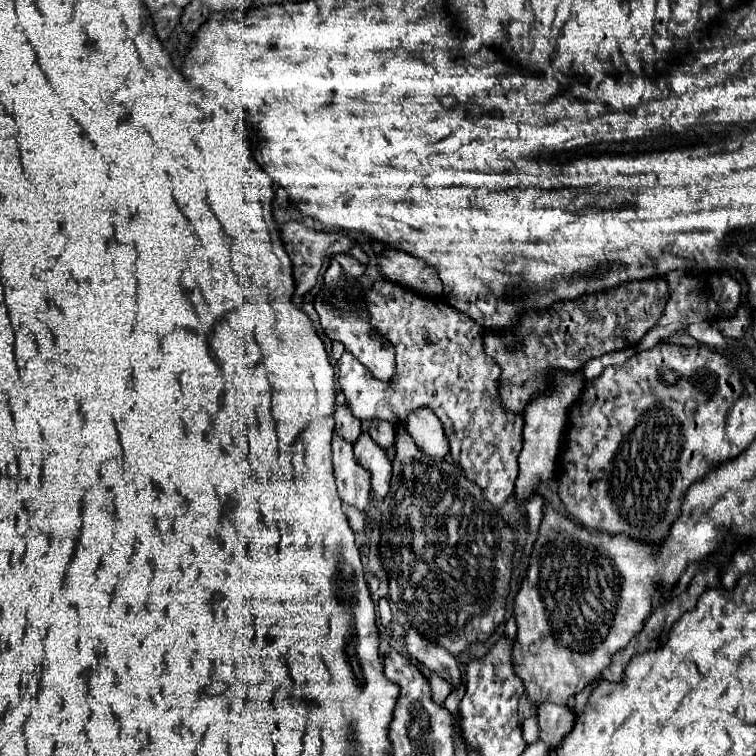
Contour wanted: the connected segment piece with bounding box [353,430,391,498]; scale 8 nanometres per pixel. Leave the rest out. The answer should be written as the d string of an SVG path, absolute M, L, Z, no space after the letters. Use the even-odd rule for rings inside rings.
M367 430L361 432L361 436L357 438L353 446L355 446L357 462L371 472L371 484L373 484L375 496L377 498L387 496L391 486L391 462L385 450L373 442Z

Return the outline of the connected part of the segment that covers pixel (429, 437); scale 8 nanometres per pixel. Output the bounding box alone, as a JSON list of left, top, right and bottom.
[405,408,449,458]

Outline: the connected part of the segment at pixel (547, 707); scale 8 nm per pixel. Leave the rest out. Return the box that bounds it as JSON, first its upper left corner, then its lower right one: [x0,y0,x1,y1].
[537,702,575,748]

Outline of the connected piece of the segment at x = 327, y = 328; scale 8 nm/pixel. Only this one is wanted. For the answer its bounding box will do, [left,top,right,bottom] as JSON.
[315,260,395,380]

